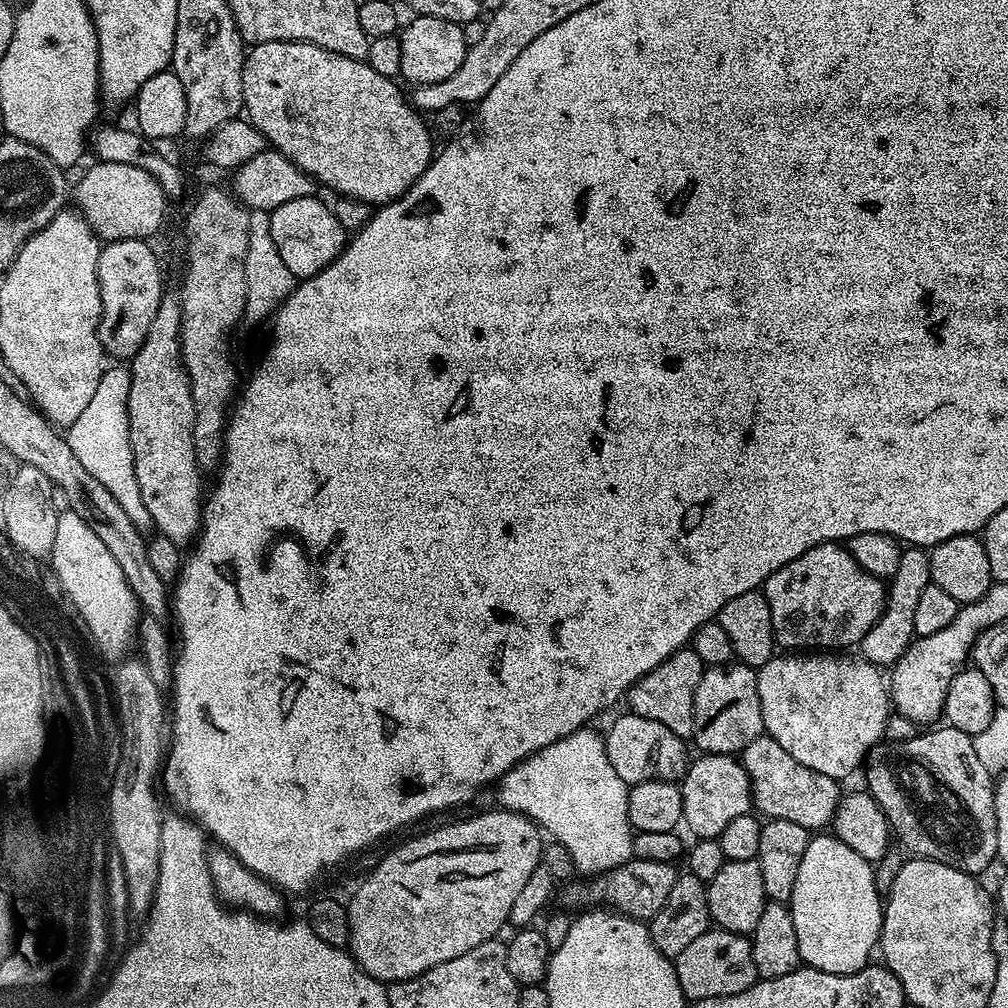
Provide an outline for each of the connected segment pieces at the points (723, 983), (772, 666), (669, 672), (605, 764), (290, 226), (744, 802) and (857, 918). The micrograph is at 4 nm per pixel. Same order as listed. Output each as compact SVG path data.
M709 927L708 931L698 934L682 954L674 958L678 986L682 986L685 997L695 1002L702 998L722 998L730 994L742 994L750 985L755 984L758 977L754 966L754 954L752 953L752 941L747 935L738 932L728 932L725 928Z
M836 652L778 654L757 671L756 677L765 733L802 766L837 780L863 765L872 748L883 739L890 715L888 688L879 674L881 671L863 657L848 655Z
M692 647L680 648L658 666L654 666L654 670L647 672L641 680L632 684L626 693L627 711L633 716L662 722L662 726L666 726L666 730L674 730L674 734L685 738L691 737L694 690L702 678L705 667L698 654L694 654Z
M585 726L566 734L558 742L538 750L532 756L515 764L495 785L496 800L501 809L518 812L535 822L553 841L570 850L573 869L577 873L599 874L617 868L624 861L633 859L632 837L634 829L628 823L629 785L618 778L610 758L606 754L604 736L595 732L595 727Z
M315 195L294 198L294 202L286 202L274 209L268 218L268 229L274 238L274 246L278 246L278 254L282 262L286 262L286 270L290 270L297 278L307 278L321 272L330 261L340 255L346 243L345 230L338 222L338 218L334 218L331 207L316 199Z
M700 754L697 757L689 763L688 773L678 784L682 794L682 824L693 832L693 837L714 840L734 818L742 818L753 811L752 779L735 755Z
M816 834L809 839L806 846L806 854L802 854L802 862L798 866L798 878L794 878L794 894L790 901L792 910L792 917L794 918L794 934L798 934L798 954L801 961L807 967L814 970L822 970L826 974L854 974L858 970L869 967L870 960L868 955L874 952L874 949L880 942L880 930L884 926L884 909L882 907L882 893L875 886L875 874L873 872L873 865L868 862L866 858L856 853L854 850L846 846L833 834Z

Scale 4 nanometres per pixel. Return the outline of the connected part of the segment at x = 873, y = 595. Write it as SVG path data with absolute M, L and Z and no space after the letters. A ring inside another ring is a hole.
M839 543L819 544L806 554L786 562L774 574L764 579L762 591L770 606L772 638L784 650L848 650L852 644L859 645L860 640L874 626L884 609L886 584L881 577L870 574L854 562L847 547Z

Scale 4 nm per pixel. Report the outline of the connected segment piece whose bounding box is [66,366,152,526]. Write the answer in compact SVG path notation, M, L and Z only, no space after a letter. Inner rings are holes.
M105 367L104 373L98 378L98 390L94 390L94 395L90 398L86 410L78 414L73 424L67 425L68 445L70 450L74 450L78 462L82 462L82 466L86 466L86 470L90 470L90 474L94 474L94 478L98 478L98 482L102 482L102 486L106 486L106 490L114 494L114 498L118 500L118 506L126 510L126 514L133 523L137 526L148 526L151 525L152 519L146 506L142 506L142 494L138 494L138 478L134 474L134 458L130 450L130 434L128 433L128 399L130 398L132 373L127 367L116 367L120 368Z

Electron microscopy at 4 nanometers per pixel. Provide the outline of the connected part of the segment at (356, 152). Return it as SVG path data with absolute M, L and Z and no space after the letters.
M289 40L262 42L261 44L251 45L250 51L244 57L244 73L242 74L243 111L246 113L247 119L252 121L253 126L264 135L265 141L275 151L282 153L286 158L290 158L290 162L294 162L306 175L311 176L317 185L324 187L325 184L326 187L333 188L337 197L361 200L367 204L379 206L404 196L406 190L410 190L410 186L414 186L414 182L418 182L418 178L431 164L434 155L434 147L432 148L434 137L430 131L429 121L413 107L407 95L403 96L400 93L400 88L396 83L397 81L393 77L378 74L364 60L346 58L342 54L322 50L313 44L290 42Z

